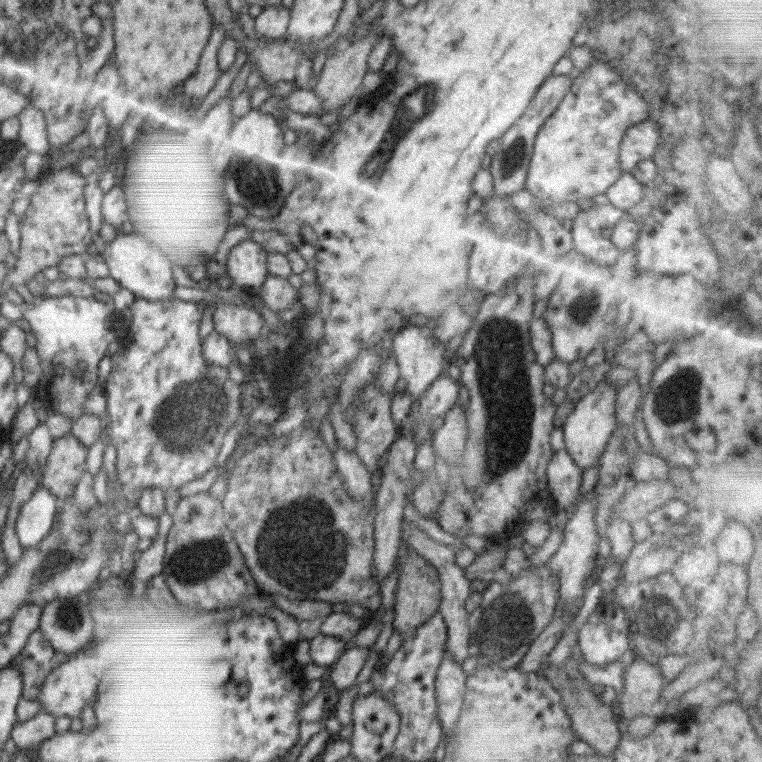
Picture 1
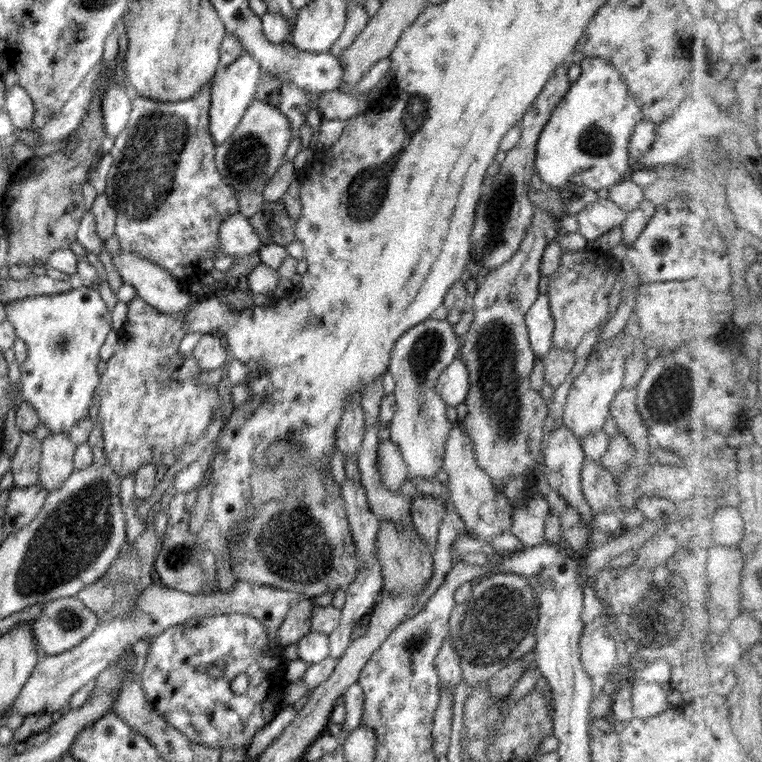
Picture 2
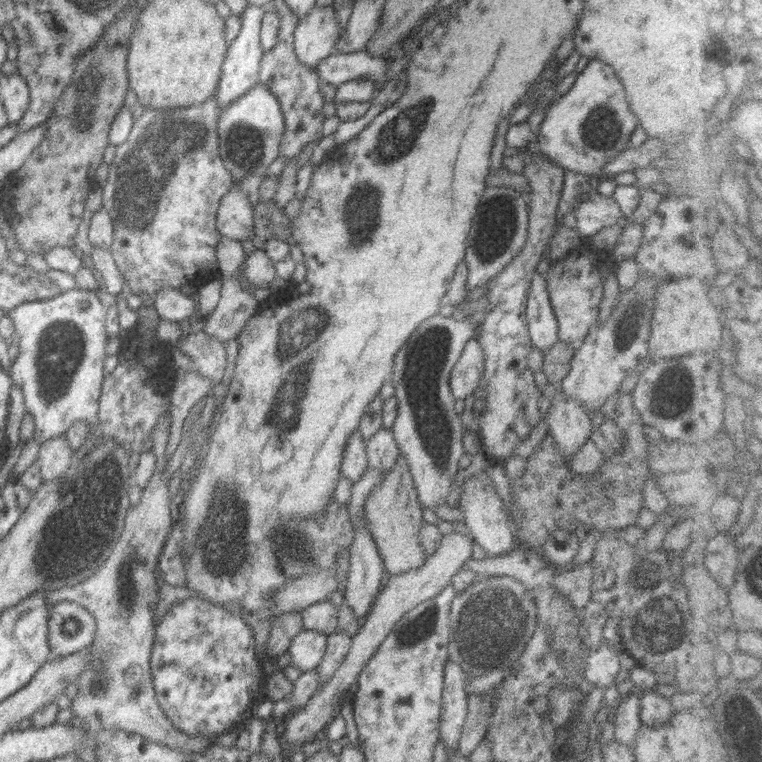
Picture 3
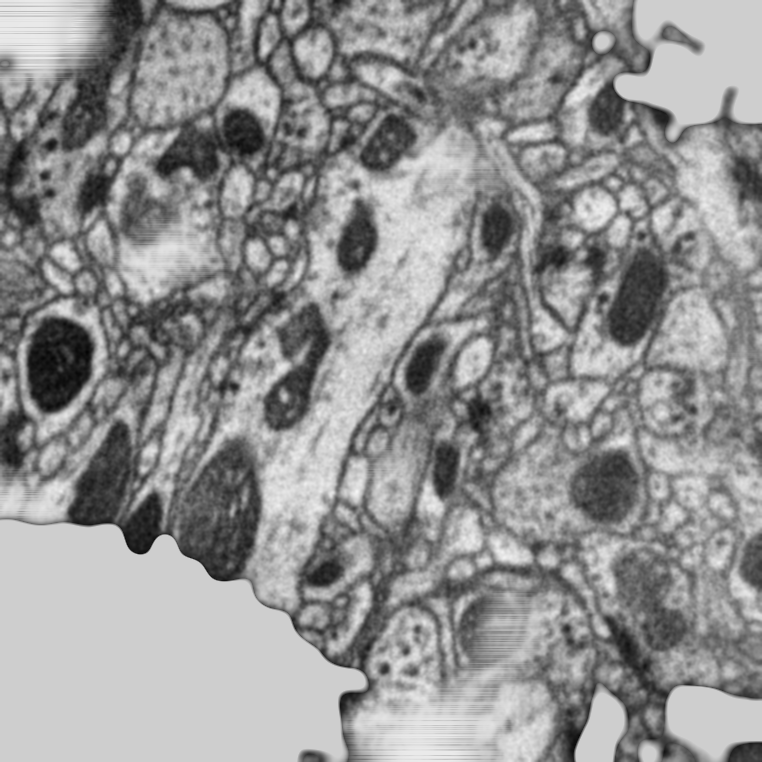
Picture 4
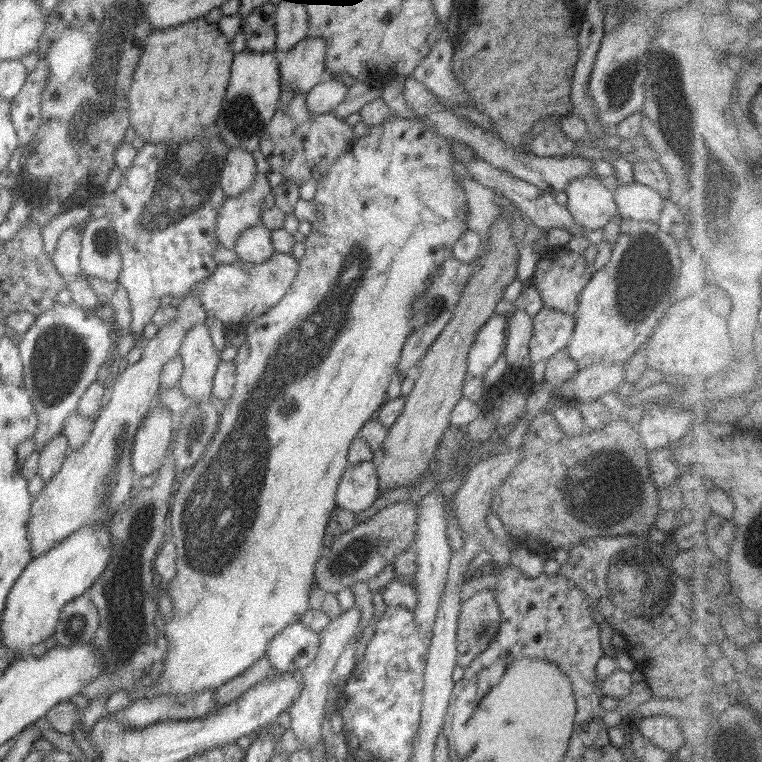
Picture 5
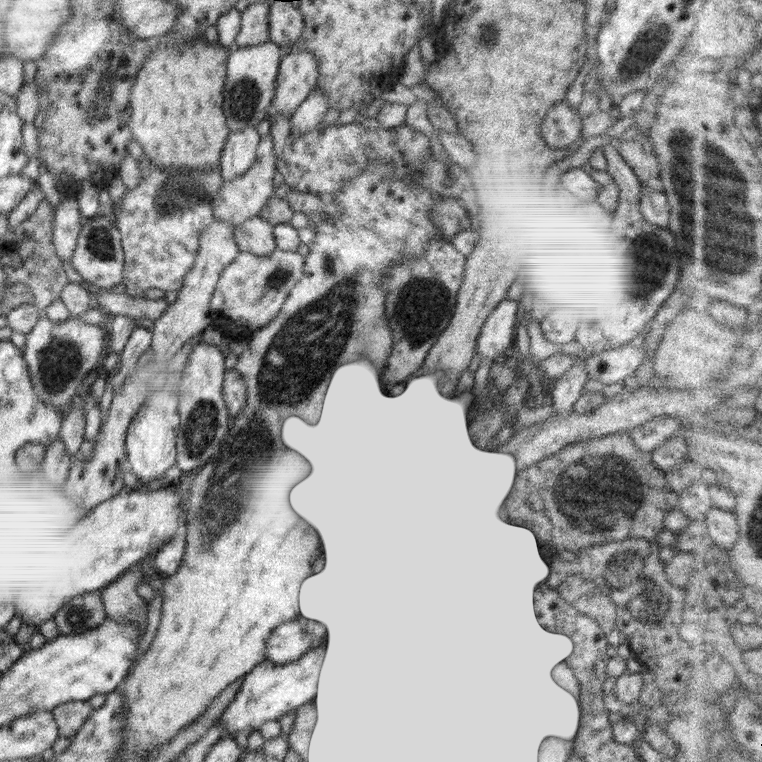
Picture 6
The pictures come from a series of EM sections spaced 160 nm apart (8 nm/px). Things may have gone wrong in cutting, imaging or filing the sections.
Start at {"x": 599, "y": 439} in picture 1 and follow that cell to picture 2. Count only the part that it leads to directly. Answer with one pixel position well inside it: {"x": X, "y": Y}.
{"x": 588, "y": 407}

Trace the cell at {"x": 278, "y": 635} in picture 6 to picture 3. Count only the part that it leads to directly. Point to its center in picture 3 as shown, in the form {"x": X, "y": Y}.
{"x": 307, "y": 651}

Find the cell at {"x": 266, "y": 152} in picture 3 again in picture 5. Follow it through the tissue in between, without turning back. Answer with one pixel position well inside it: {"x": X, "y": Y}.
{"x": 253, "y": 96}

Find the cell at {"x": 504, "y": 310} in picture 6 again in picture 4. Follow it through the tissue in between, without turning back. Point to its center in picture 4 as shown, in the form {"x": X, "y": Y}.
{"x": 472, "y": 363}

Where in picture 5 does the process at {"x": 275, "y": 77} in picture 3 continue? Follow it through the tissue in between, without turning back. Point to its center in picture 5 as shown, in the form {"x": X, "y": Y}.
{"x": 302, "y": 145}

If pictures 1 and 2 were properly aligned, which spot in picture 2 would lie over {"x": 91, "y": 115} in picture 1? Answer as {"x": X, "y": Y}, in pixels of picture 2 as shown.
{"x": 84, "y": 113}

